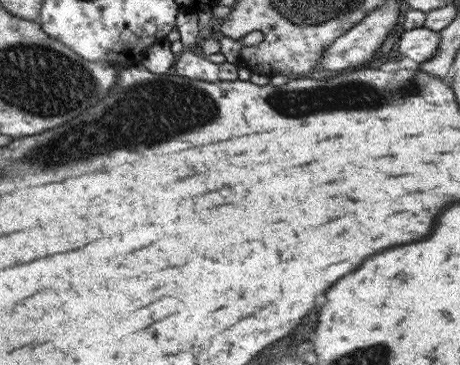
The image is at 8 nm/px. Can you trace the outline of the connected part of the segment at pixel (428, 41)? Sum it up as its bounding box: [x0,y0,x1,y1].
[395,26,441,64]

